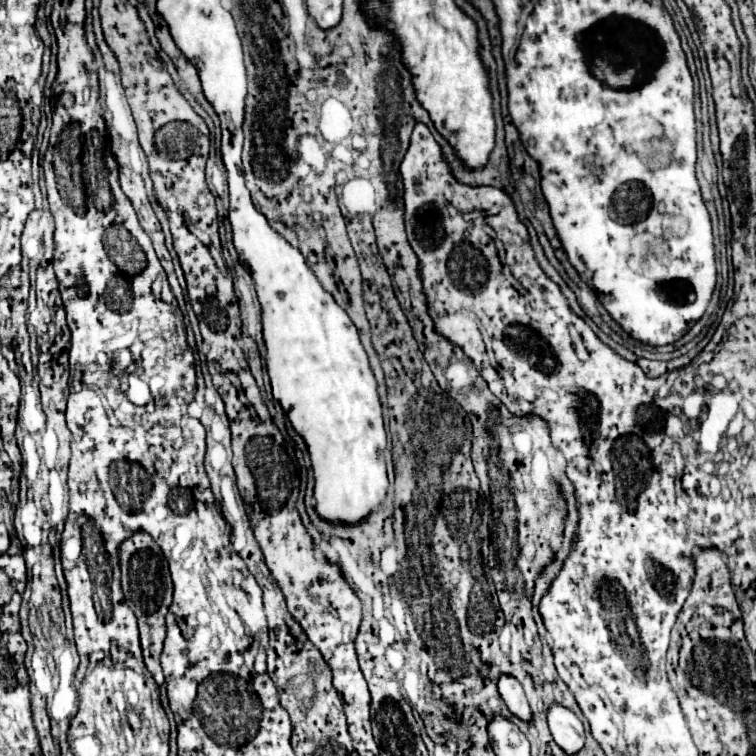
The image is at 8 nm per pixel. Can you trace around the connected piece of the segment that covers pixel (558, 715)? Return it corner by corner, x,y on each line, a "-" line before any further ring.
552,704
548,708
548,724
556,744
564,752
574,754
584,746
584,726
570,708
562,704

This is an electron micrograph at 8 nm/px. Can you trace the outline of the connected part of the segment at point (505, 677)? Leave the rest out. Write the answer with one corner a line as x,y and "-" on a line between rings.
502,674
498,678
498,692
502,696
502,700
506,702
508,710
522,718
522,720
530,720
532,712
530,712
530,706
528,706
528,700
526,700
526,694
524,694
524,688
522,684
518,682
518,678
510,676
510,674

